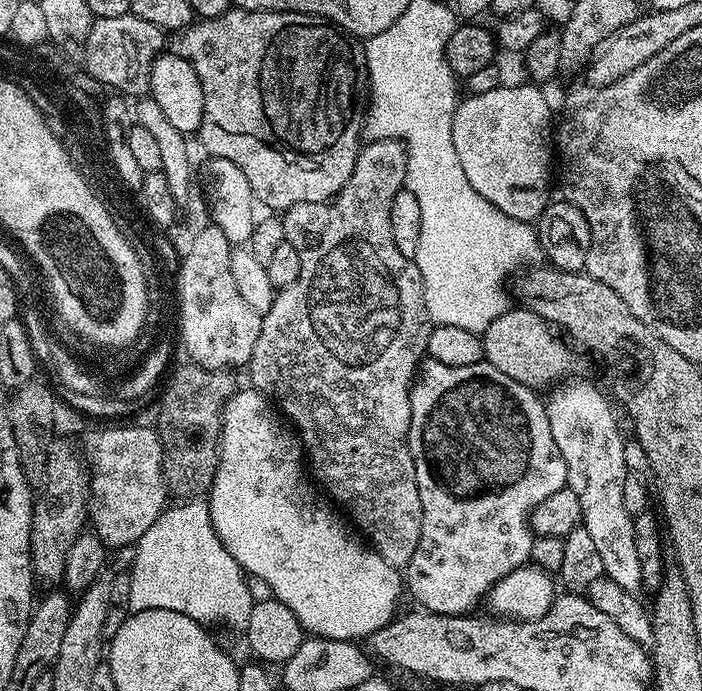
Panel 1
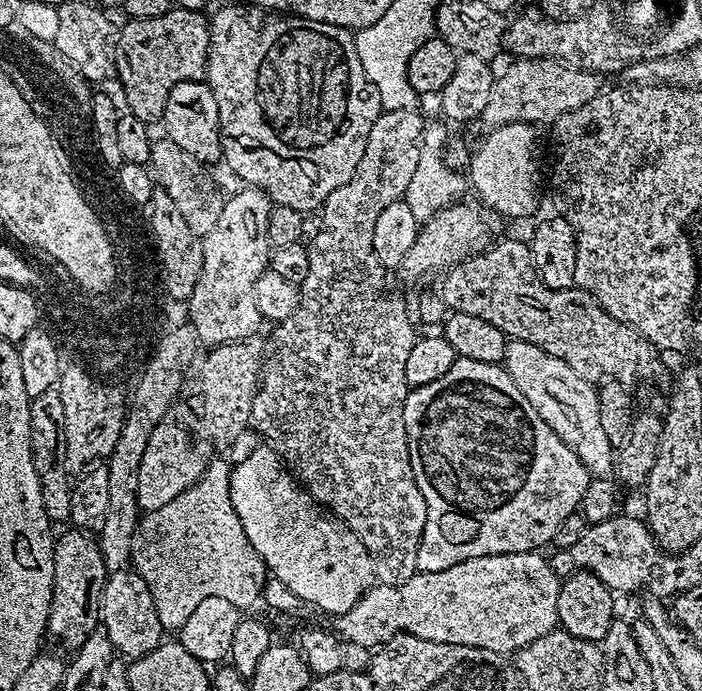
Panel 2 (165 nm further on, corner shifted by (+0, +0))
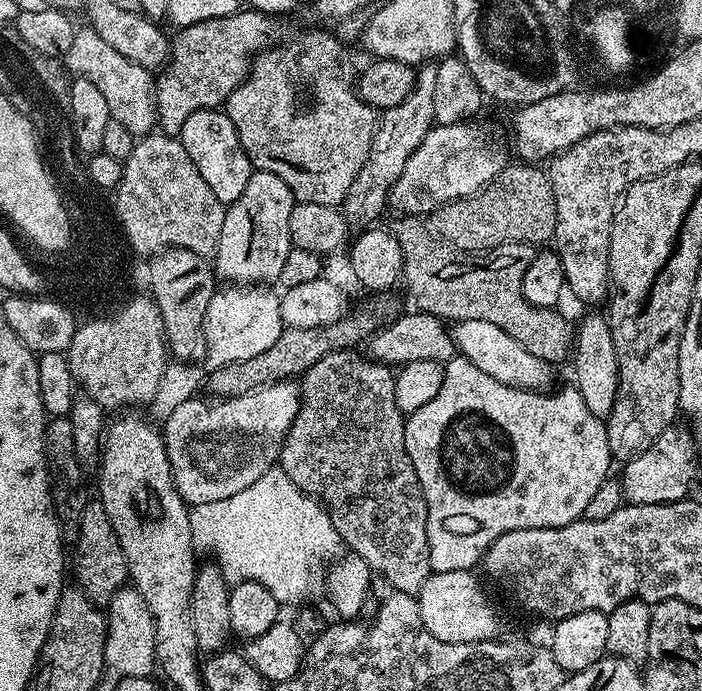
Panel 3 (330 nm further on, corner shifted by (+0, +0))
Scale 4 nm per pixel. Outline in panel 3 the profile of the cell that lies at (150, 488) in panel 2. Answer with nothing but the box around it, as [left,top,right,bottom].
[162,380,302,506]

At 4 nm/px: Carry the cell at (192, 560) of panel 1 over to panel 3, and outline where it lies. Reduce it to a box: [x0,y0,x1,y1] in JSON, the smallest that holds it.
[188,466,342,606]

